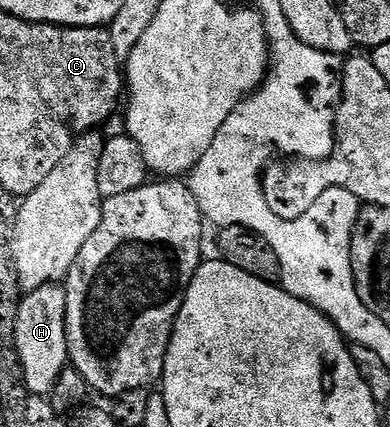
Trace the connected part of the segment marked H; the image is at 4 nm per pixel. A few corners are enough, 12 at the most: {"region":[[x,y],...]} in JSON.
{"region":[[66,292],[20,299],[16,357],[29,395],[51,395],[69,365]]}

